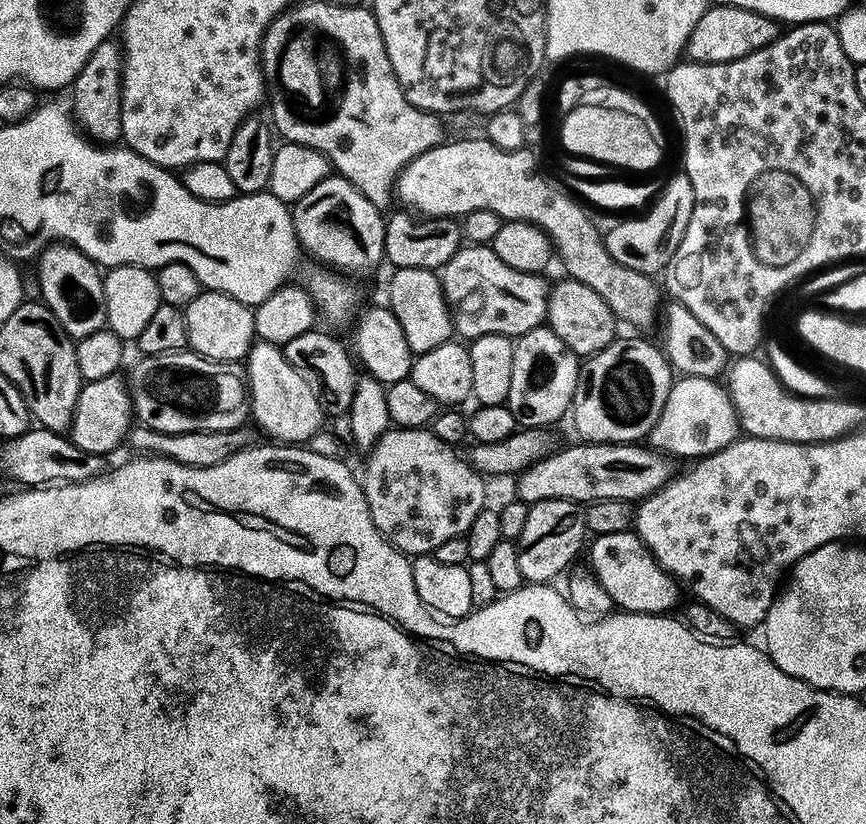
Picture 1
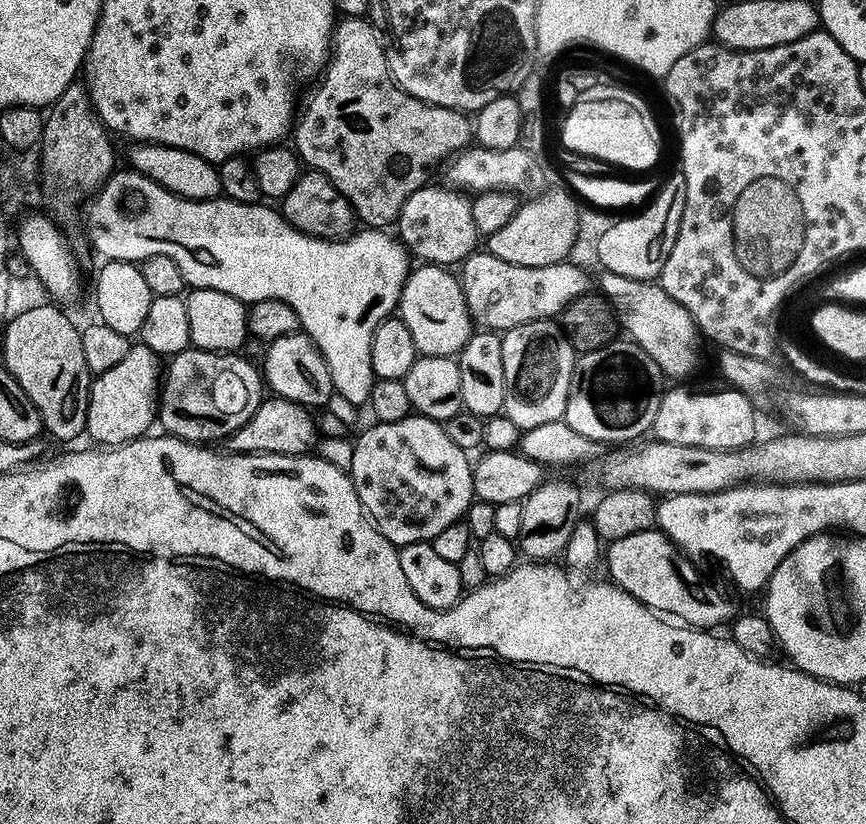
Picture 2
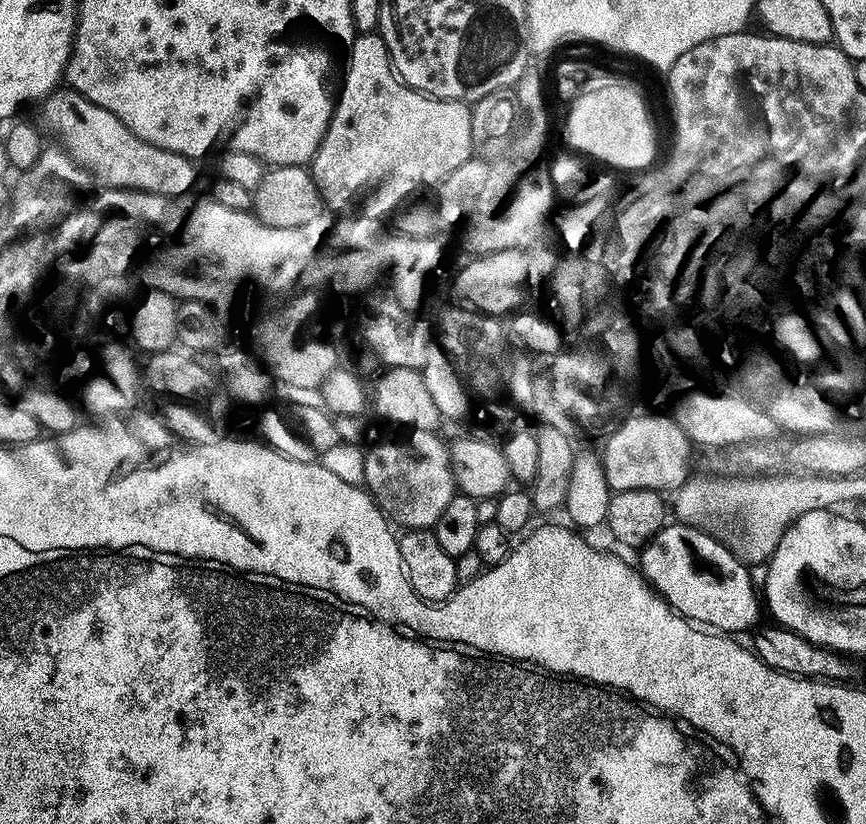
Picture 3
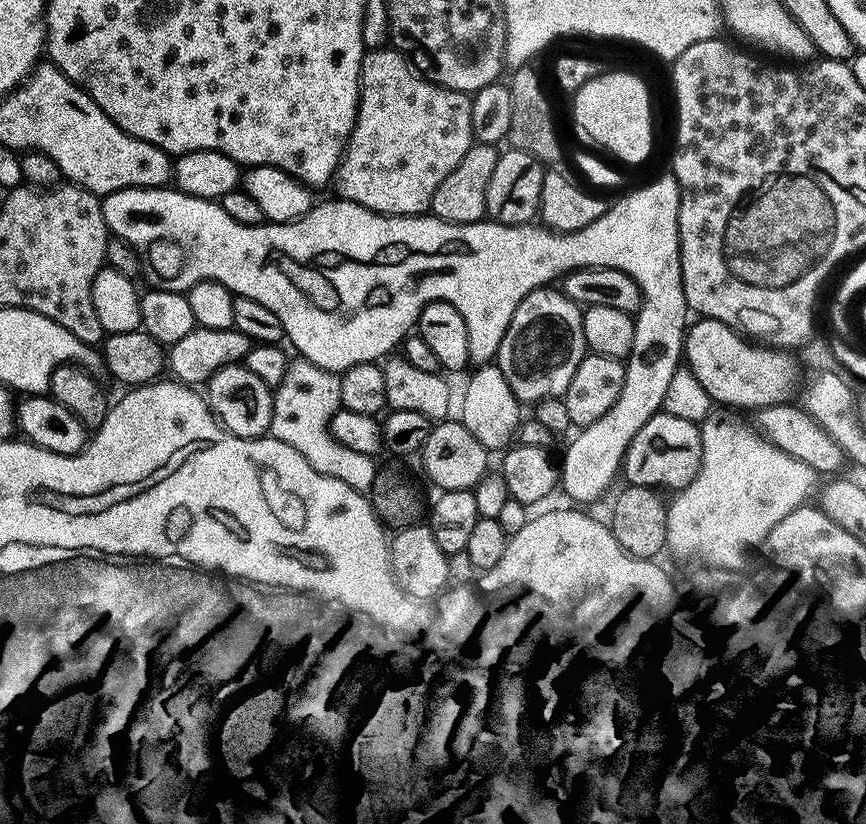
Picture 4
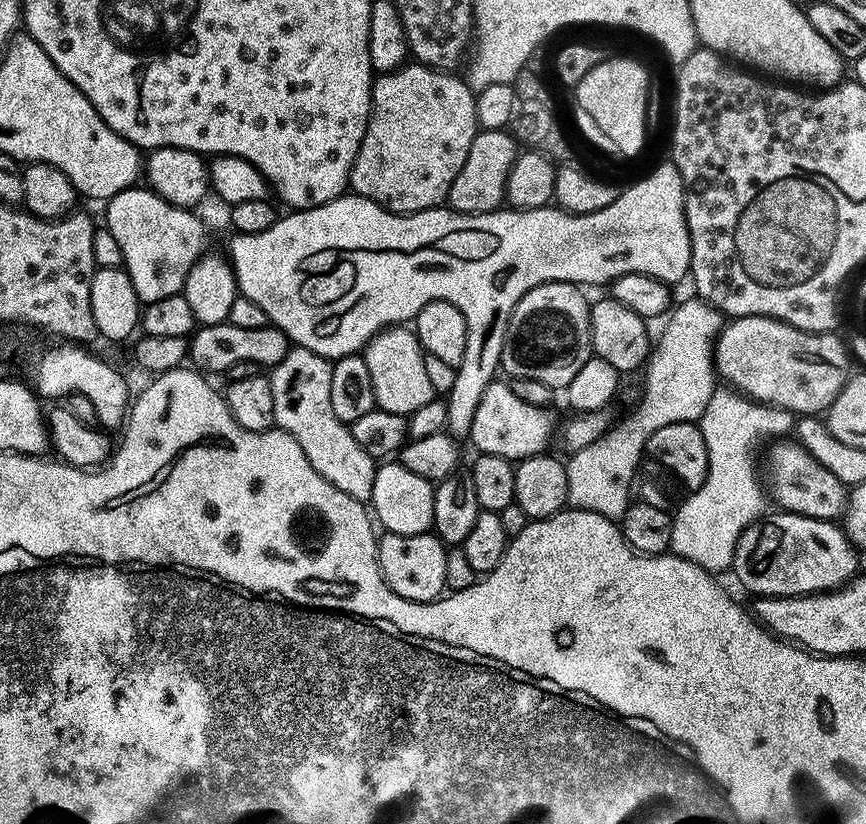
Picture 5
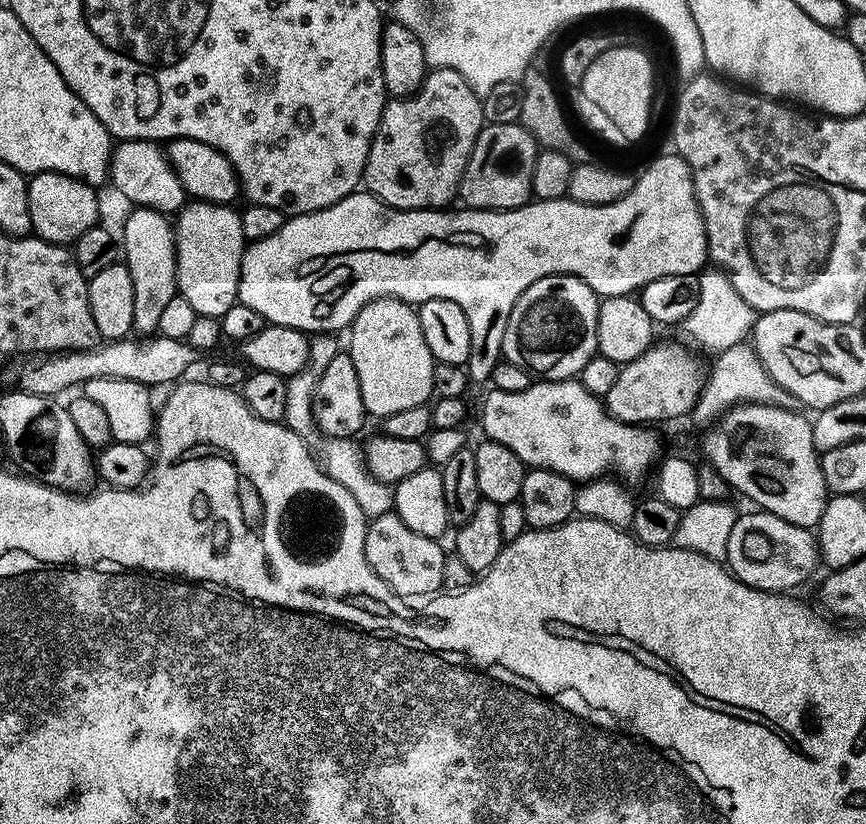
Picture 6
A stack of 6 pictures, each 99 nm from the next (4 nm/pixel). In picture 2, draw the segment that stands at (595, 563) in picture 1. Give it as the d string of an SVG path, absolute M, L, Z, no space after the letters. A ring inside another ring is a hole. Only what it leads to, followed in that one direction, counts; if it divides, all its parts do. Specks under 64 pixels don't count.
M655 526L611 541L606 548L606 560L607 556L611 583L653 612L675 618L681 625L716 630L719 624L727 625L737 615L738 608L692 565L695 563L667 534Z

